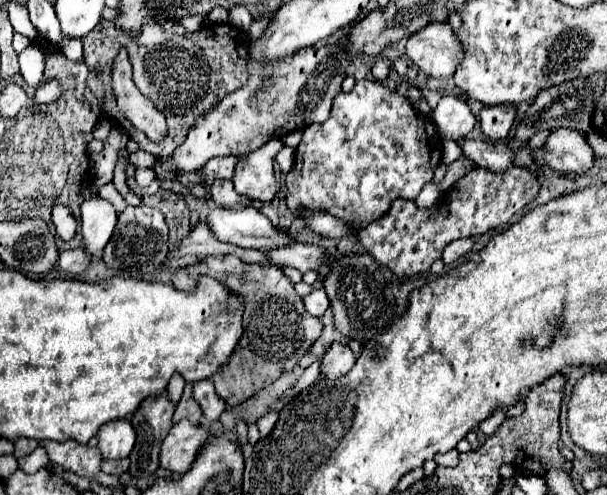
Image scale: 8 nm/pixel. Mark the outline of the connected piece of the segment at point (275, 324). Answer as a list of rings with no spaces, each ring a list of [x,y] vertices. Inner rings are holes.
[[[216,255],[200,265],[182,267],[172,275],[172,283],[176,289],[192,293],[198,287],[198,279],[202,275],[218,279],[228,291],[236,293],[244,301],[242,315],[242,337],[230,361],[220,365],[220,369],[212,375],[216,385],[216,393],[230,405],[240,405],[254,393],[258,393],[264,385],[280,379],[284,373],[290,373],[298,361],[308,353],[312,343],[322,335],[322,321],[306,311],[302,297],[294,291],[292,281],[286,273],[274,265],[250,265],[240,261],[236,255]]]

